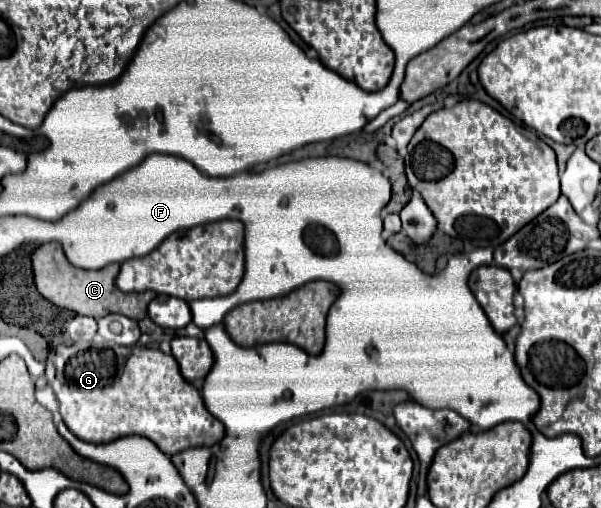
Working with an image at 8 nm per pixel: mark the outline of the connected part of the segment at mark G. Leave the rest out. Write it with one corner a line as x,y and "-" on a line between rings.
95,336
91,342
57,346
47,358
45,378
57,396
65,426
87,442
111,442
129,434
139,434
153,440
161,452
177,454
193,446
213,446
225,436
225,426
207,412
197,388
183,380
175,358
161,350
117,346
115,342
105,342

